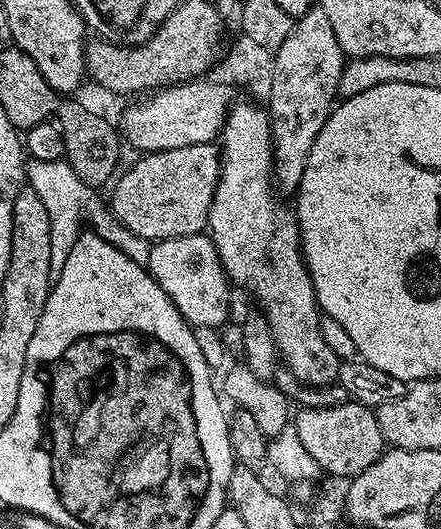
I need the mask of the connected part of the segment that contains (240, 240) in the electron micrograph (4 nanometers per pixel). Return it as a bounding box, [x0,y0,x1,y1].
[208,102,340,387]

